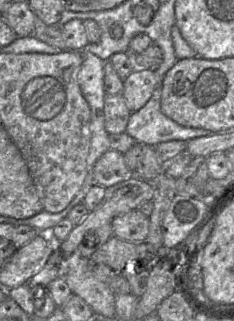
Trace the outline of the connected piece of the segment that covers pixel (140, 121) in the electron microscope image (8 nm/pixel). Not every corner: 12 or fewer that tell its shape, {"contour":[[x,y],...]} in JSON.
{"contour":[[157,89],[124,133],[155,147],[217,134],[181,126],[161,111]]}

